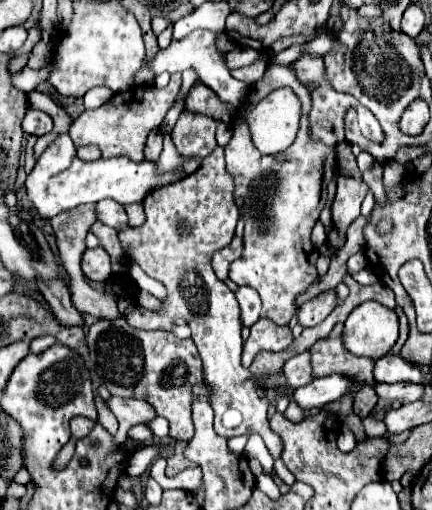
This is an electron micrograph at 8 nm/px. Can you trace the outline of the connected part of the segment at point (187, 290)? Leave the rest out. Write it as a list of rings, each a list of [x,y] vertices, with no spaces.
[[[216,147],[208,157],[204,157],[204,163],[196,173],[180,179],[176,185],[168,185],[168,189],[154,189],[152,193],[148,193],[142,205],[146,211],[146,223],[136,229],[118,231],[118,239],[126,249],[126,253],[132,257],[132,261],[140,265],[146,275],[164,283],[164,287],[168,289],[168,299],[164,301],[164,309],[158,313],[146,311],[144,307],[134,307],[130,313],[124,315],[128,325],[144,331],[160,327],[166,329],[166,325],[172,325],[172,317],[184,317],[192,329],[192,341],[196,343],[202,359],[204,379],[212,389],[216,433],[232,437],[232,435],[252,435],[254,431],[264,439],[272,457],[280,458],[284,445],[282,439],[268,425],[268,413],[266,413],[268,399],[258,397],[254,379],[278,373],[290,357],[304,353],[318,339],[324,339],[336,323],[344,323],[350,311],[360,303],[374,299],[394,309],[396,301],[392,289],[388,289],[382,283],[358,285],[350,275],[346,275],[344,283],[350,287],[350,295],[346,297],[346,301],[342,301],[322,323],[304,329],[302,335],[294,339],[288,349],[278,353],[260,351],[260,355],[254,357],[252,367],[246,369],[240,363],[242,355],[242,335],[240,335],[242,325],[238,317],[240,307],[236,305],[234,293],[214,275],[210,265],[212,255],[232,241],[238,221],[238,211],[234,205],[234,181],[224,167],[222,147]]]

